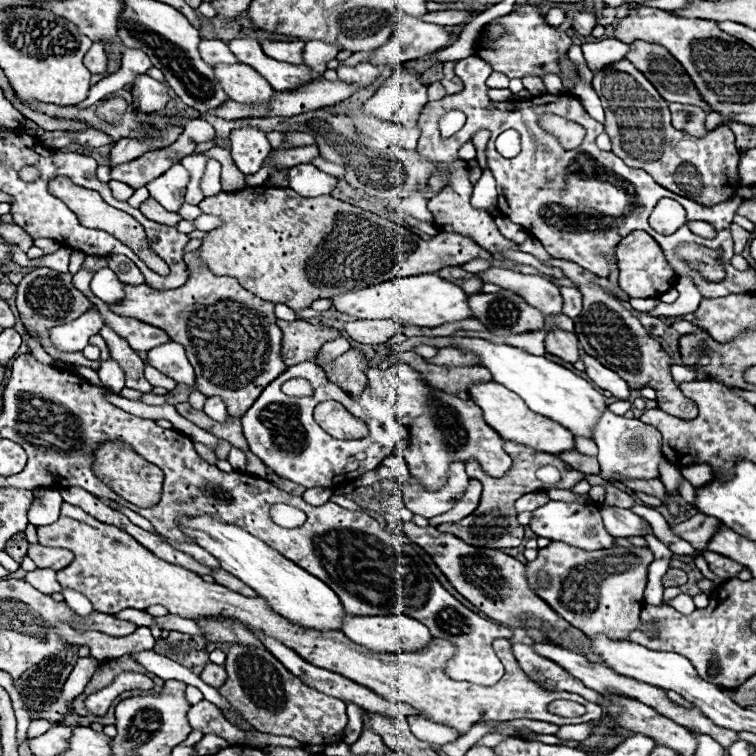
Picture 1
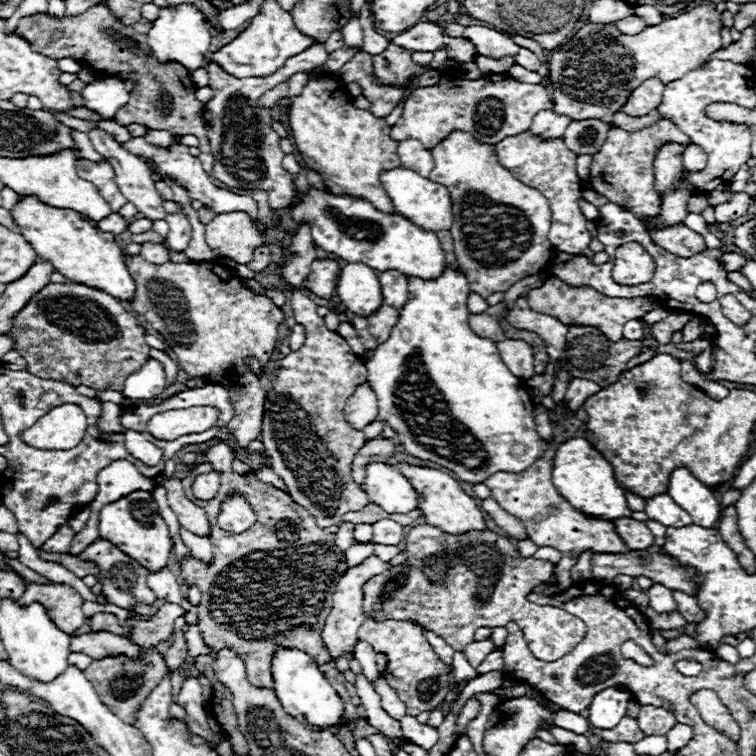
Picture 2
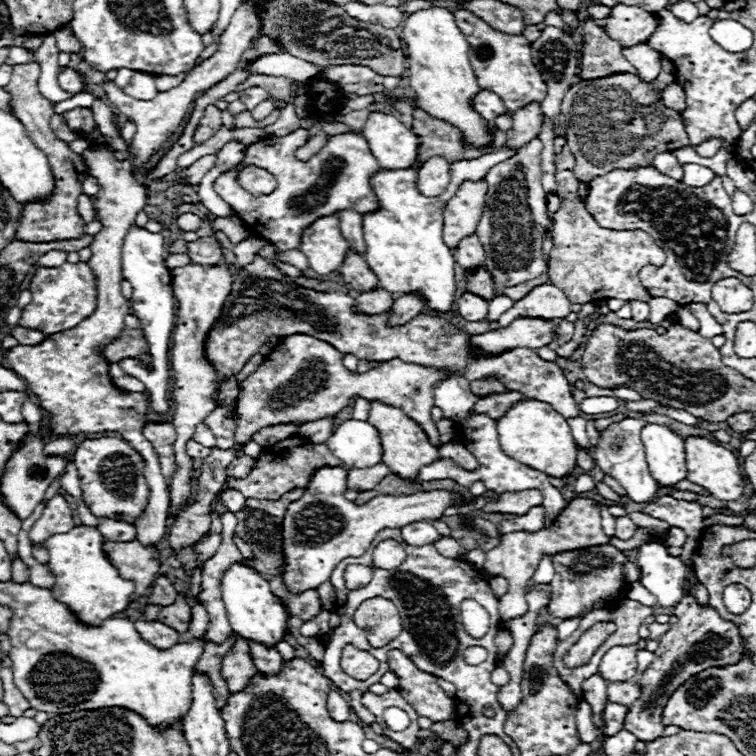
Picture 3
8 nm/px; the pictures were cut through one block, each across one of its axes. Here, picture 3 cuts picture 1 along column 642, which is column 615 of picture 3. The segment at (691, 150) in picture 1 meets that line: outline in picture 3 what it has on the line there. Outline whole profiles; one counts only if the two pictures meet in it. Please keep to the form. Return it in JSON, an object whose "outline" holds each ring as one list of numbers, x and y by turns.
{"outline":[[662,60,660,76,654,82,644,82,638,76,608,76,604,80,582,80,574,84,564,100,562,100,562,114,566,120,566,140,576,158,574,176,582,182,590,182,596,176,602,176,612,170,628,170,636,166,652,166,652,160,660,152,670,152,682,146,688,146,688,136,684,132,684,122,680,112,672,108,664,108,654,96,654,90,664,88,664,84,676,82,676,68,672,62]]}

